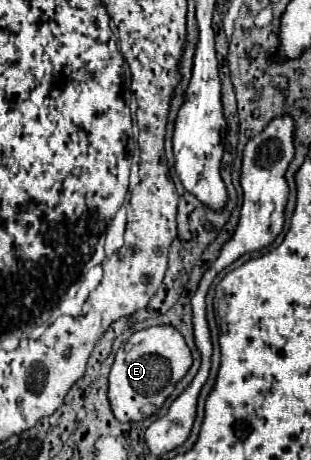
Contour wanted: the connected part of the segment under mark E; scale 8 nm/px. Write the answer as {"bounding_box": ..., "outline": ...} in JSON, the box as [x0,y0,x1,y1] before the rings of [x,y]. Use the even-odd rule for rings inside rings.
{"bounding_box":[109,325,191,423],"outline":[[[157,325],[133,333],[117,351],[109,373],[109,401],[113,415],[125,423],[141,421],[157,413],[191,365],[191,351],[173,325]]]}

